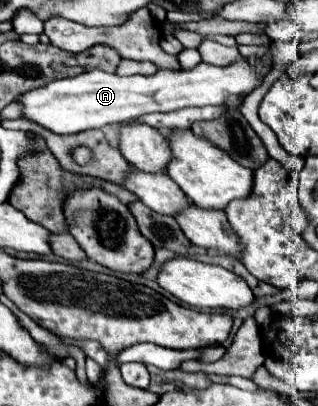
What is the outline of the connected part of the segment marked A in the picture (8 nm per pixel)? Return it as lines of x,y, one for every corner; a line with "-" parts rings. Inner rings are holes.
242,59
230,67
216,67
210,63
200,63
188,71
158,71
156,75
132,75
120,77
110,75
100,69
88,73
52,81
40,89
30,89
22,93
16,101
22,103
22,117
38,123
40,127
56,133
70,135
88,129
100,129
112,123
126,123
138,119
146,113
156,111
176,111
184,107
204,107
222,105
226,95
242,95
256,89
262,81
254,67

